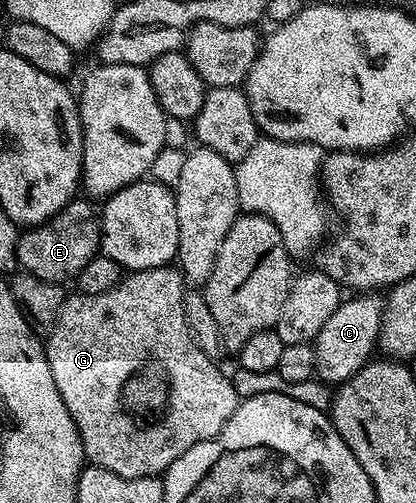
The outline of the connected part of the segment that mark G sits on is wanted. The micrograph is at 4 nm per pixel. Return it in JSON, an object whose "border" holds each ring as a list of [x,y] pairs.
{"border":[[[168,266],[132,272],[124,275],[116,288],[105,290],[105,294],[68,295],[61,306],[61,314],[57,318],[55,329],[45,340],[49,370],[53,370],[53,382],[57,382],[61,402],[65,402],[65,410],[69,410],[69,414],[77,426],[84,457],[94,467],[109,470],[126,480],[146,476],[162,477],[166,473],[167,467],[173,462],[177,462],[177,458],[181,458],[181,454],[185,454],[185,450],[189,450],[189,446],[197,446],[197,442],[214,440],[216,434],[229,422],[236,406],[241,403],[241,396],[235,393],[235,388],[227,381],[226,374],[215,365],[216,361],[212,357],[205,354],[205,350],[201,350],[201,346],[195,341],[195,336],[189,330],[189,322],[185,322],[184,291],[185,281],[178,267]]]}

